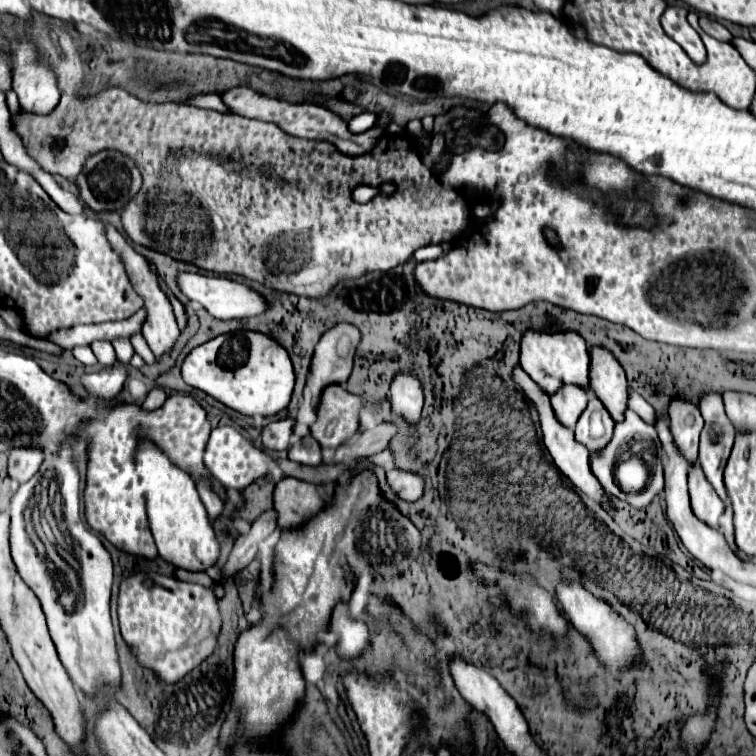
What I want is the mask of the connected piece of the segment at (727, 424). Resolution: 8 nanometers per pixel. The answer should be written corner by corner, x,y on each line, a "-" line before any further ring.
706,392
700,398
700,410
704,416
704,430
700,436
700,454
698,462
704,468
706,478
714,486
716,494
722,498
724,504
730,504
730,498
726,494
726,486
722,480
722,472
726,466
726,460
730,456
736,430
728,416
724,414
722,394
718,392

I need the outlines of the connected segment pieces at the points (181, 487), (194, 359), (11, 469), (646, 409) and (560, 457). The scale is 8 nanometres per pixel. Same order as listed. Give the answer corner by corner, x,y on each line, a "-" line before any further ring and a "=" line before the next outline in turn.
150,442
138,446
136,466
146,488
148,522
158,546
158,554
176,568
184,568
190,572
206,572
214,568
220,556
220,544
192,478
186,472
176,470
168,456
164,456
=
252,330
220,334
194,348
182,364
182,378
186,384
246,416
272,416
280,412
288,406
294,388
294,370
288,352
268,334
=
12,450
8,456
8,476
16,484
28,482
38,470
44,460
44,452
40,450
=
628,390
628,402
626,402
626,406
630,408
630,410
634,410
644,422
650,422
650,424
654,424
654,418
656,418
656,410
640,396
640,394
636,394
634,390
=
514,366
514,370
512,370
512,380
514,380
514,384
524,392
524,396
534,404
534,408
536,408
536,412
538,412
538,418
540,418
542,442
544,442
546,450
550,452
554,464
560,468
560,472
562,472
564,476
568,476
568,478
574,482
576,488
580,488
584,494
588,494
588,496
590,496
592,500
596,500
598,504
604,504
604,502
608,500
608,496
606,496
604,488
598,486
598,480
594,478
594,474
592,474
592,470
590,470
590,464
588,464
590,452
588,452
586,446
582,446
582,444
574,438
574,430
570,430
570,428
566,428
564,424
558,422
558,418
556,418
556,414
554,414
554,410
552,410
552,406
550,406
550,396
544,394
544,390
542,390
540,386
536,386
536,382
534,382
520,366

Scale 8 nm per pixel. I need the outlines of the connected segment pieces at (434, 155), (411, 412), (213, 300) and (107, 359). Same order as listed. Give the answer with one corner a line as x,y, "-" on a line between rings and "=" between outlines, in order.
434,134
434,140
432,140
432,146
430,146
430,154
422,158
422,162
426,164
426,168
430,168
442,154
444,150
444,134
=
400,370
390,384
390,400
394,412
404,416
410,424
416,424
424,404
424,390
418,376
410,370
=
184,272
178,278
178,284
182,288
182,292
194,300
200,302
214,318
218,320
232,320
232,318
250,318
250,316
258,316
262,312
266,312
270,306
266,302
266,298
262,294
258,294
254,288
248,288
246,284
240,284
236,280
230,278
222,278
222,276
208,276
208,274
192,274
192,272
=
94,342
90,348
94,350
100,366
106,368
106,366
112,366
116,362
116,354
114,354
114,348
110,342

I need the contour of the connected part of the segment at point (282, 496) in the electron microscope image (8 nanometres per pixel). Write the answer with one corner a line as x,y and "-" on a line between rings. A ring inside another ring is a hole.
282,478
274,486
274,510
278,512
278,528
302,526
310,516
324,508
318,488
298,478

